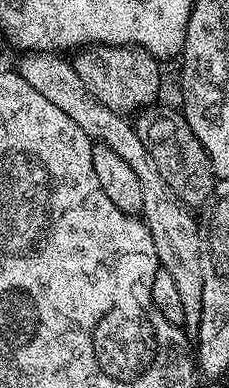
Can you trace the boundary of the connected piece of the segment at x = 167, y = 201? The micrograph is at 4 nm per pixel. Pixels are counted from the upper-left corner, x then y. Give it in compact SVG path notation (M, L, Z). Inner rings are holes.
M27 51L20 57L22 58L18 66L16 65L16 72L22 79L36 92L40 92L40 96L51 101L60 112L67 113L90 139L112 148L112 152L117 152L132 167L132 172L136 172L144 195L140 217L146 223L148 232L156 244L159 267L166 270L176 284L177 294L184 308L183 323L187 327L196 328L200 322L200 292L204 292L199 219L193 218L195 215L190 207L182 203L160 177L151 157L148 156L147 149L140 144L133 123L128 121L125 115L100 105L81 83L80 76L76 75L73 63L67 57L49 51Z

